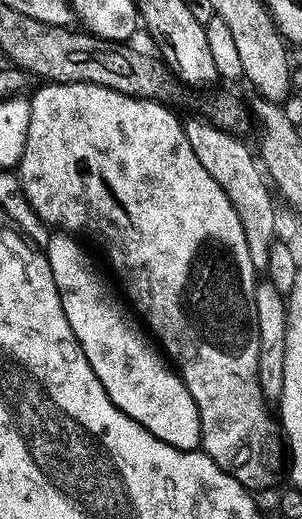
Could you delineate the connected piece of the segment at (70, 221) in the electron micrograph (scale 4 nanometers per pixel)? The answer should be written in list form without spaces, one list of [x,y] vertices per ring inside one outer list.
[[[49,82],[41,87],[41,90],[30,98],[30,128],[26,132],[26,148],[18,165],[18,177],[26,200],[47,227],[60,232],[67,231],[73,236],[89,234],[94,241],[100,242],[101,248],[108,253],[108,262],[116,269],[116,274],[124,285],[123,293],[131,309],[139,315],[143,325],[150,331],[151,337],[159,343],[163,353],[174,363],[175,369],[198,408],[200,444],[204,453],[210,456],[210,460],[214,460],[218,468],[234,476],[234,480],[241,482],[247,490],[259,492],[267,486],[274,485],[280,469],[283,466],[285,469],[286,466],[286,443],[273,411],[272,414],[268,411],[269,399],[265,398],[258,384],[258,316],[256,315],[258,271],[250,260],[242,222],[231,206],[227,193],[219,186],[218,181],[202,168],[201,161],[194,156],[194,148],[190,148],[190,140],[186,140],[181,115],[178,116],[174,111],[167,110],[162,104],[163,101],[154,98],[135,98],[93,82]]]

